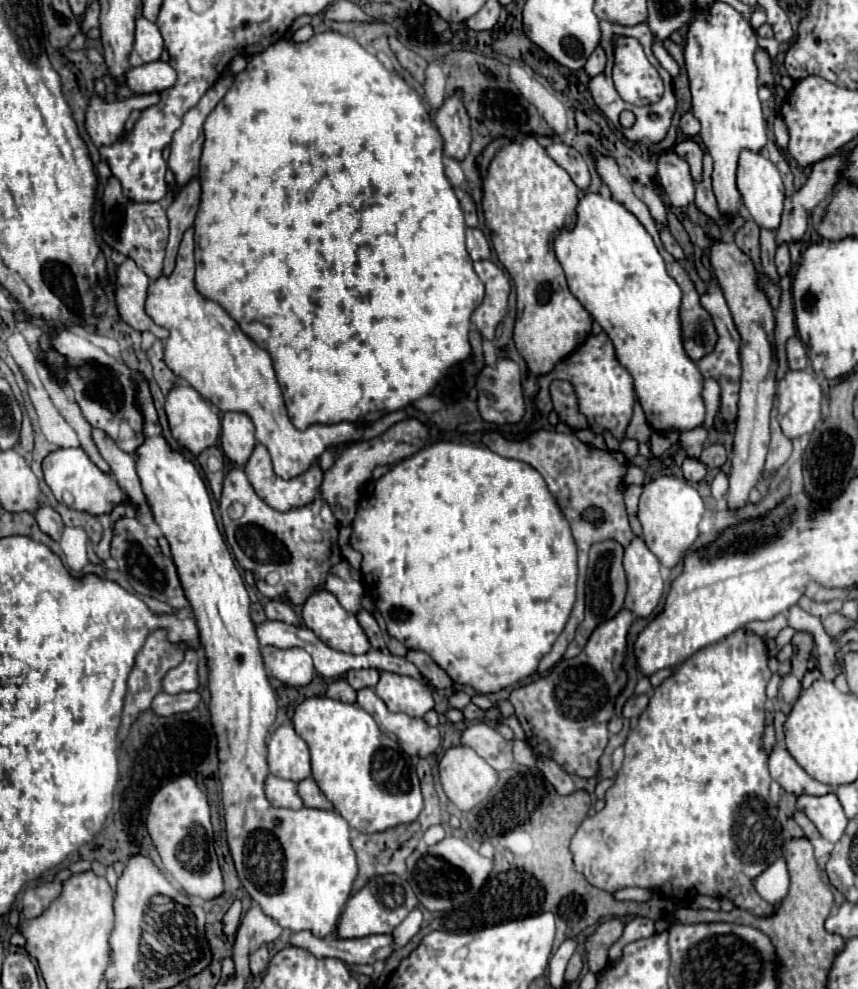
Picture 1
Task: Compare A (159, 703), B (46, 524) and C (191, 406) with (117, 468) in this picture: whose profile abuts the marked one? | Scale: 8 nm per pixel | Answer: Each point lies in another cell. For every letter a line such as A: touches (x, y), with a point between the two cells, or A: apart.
A: apart
B: apart
C: apart

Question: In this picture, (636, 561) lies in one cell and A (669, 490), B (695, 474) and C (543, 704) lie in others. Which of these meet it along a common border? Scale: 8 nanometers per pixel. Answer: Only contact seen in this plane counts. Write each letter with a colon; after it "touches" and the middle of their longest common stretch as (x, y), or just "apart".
A: touches (652, 553)
B: apart
C: touches (631, 612)

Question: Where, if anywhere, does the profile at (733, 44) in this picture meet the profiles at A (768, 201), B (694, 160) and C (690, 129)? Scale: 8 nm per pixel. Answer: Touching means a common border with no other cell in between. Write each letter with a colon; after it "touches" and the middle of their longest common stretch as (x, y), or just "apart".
A: touches (736, 172)
B: touches (701, 145)
C: touches (698, 121)

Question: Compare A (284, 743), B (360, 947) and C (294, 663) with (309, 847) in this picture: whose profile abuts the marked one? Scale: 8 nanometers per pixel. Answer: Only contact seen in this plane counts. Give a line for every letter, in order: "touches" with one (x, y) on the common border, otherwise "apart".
A: touches (267, 754)
B: touches (308, 931)
C: touches (264, 664)

